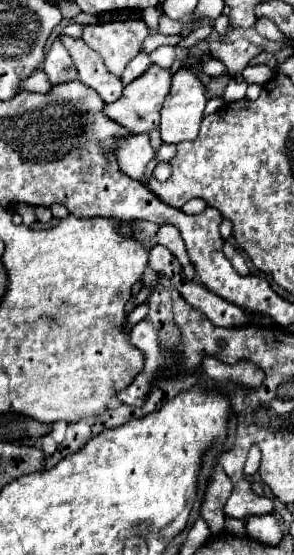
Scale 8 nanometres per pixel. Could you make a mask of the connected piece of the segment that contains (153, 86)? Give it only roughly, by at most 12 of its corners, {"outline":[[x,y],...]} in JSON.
{"outline":[[151,64],[105,114],[133,134],[159,126],[171,70]]}

